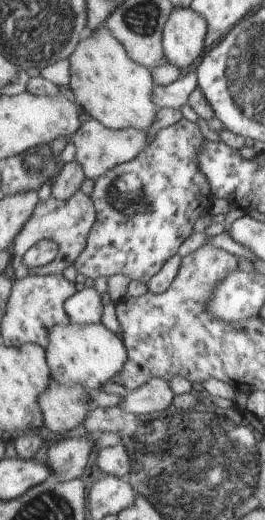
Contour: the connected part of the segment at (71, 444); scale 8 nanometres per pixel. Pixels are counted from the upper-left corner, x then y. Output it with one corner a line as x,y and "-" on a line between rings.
91,435
53,442
45,454
45,463
52,469
51,476
60,481
81,478
95,445

